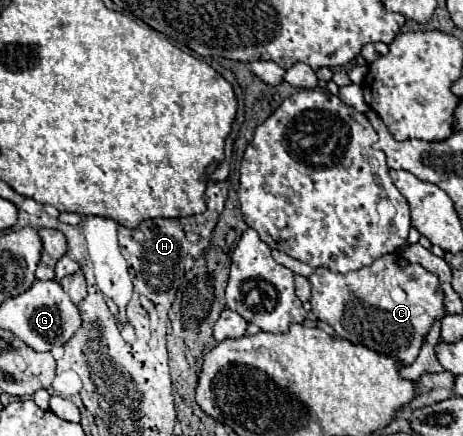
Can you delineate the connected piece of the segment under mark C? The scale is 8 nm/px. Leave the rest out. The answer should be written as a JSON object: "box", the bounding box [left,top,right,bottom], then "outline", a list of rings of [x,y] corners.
{"box":[308,254,446,366],"outline":[[[394,254],[348,274],[318,268],[308,280],[312,284],[312,312],[318,320],[330,324],[338,338],[394,356],[404,366],[416,360],[432,324],[446,316],[438,276],[420,264],[398,264]]]}

